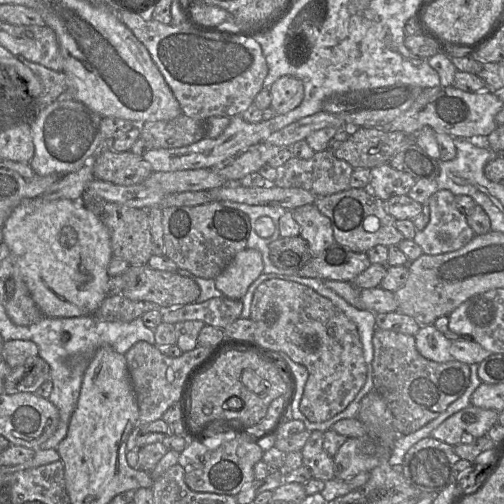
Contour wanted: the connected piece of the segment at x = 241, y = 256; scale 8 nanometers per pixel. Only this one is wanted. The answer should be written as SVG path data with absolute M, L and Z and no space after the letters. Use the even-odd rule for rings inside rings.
M245 248L239 251L227 267L214 279L216 288L230 299L242 299L249 286L263 273L264 264L258 250Z

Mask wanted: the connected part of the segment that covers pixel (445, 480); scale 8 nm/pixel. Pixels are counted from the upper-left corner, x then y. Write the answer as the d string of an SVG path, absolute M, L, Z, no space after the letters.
M426 437L414 444L405 454L401 473L410 484L423 494L438 494L451 483L455 483L455 464L460 457L455 453L454 446Z

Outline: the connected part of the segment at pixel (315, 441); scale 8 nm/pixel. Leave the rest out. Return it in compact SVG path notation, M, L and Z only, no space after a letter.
M313 431L301 450L303 465L308 467L315 479L329 481L335 478L333 458L323 448L324 432Z

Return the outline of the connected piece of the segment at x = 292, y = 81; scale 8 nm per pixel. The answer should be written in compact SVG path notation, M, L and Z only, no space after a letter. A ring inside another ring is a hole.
M291 75L277 79L270 87L271 107L277 115L295 109L304 98L303 82Z

